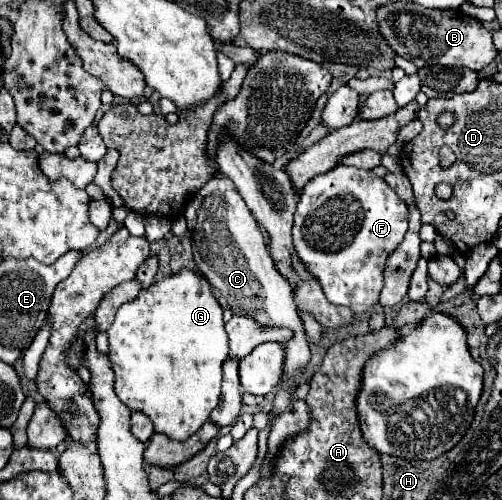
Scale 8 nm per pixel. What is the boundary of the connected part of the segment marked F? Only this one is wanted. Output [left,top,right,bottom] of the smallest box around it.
[293,165,407,313]

